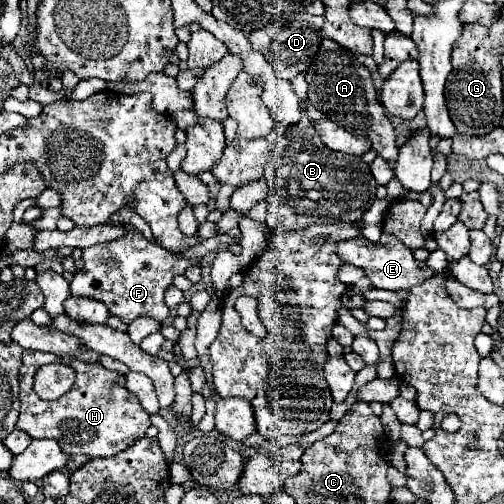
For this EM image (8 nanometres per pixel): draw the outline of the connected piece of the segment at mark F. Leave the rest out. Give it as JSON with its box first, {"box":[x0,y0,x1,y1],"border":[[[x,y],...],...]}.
{"box":[71,226,197,324],"border":[[[129,226],[129,234],[123,238],[85,248],[83,260],[85,266],[71,282],[71,294],[99,298],[109,308],[109,314],[117,316],[125,324],[131,324],[139,316],[149,316],[163,322],[169,316],[163,292],[173,284],[177,274],[183,274],[189,266],[197,266],[197,262],[177,258],[173,252],[147,242],[133,226]]]}

